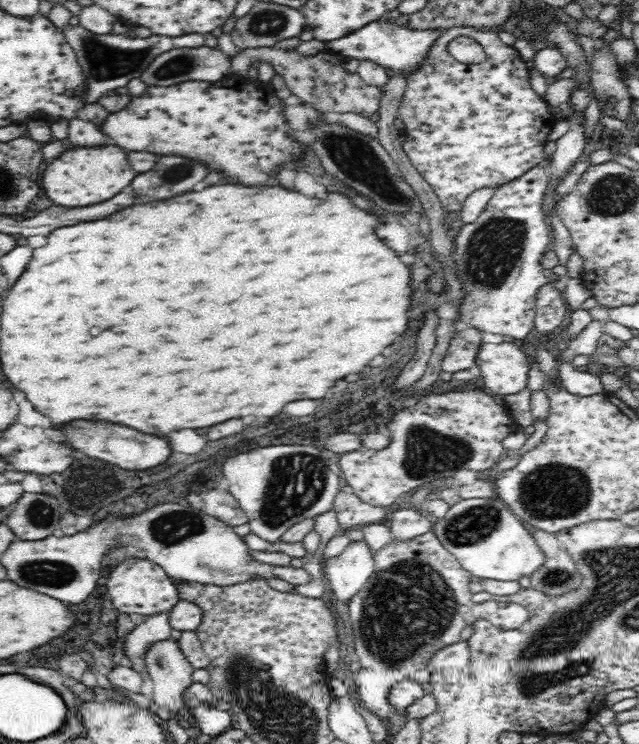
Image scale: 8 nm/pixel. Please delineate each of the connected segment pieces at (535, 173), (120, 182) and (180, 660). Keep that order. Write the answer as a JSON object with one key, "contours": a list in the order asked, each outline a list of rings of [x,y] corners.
{"contours":[[[[535,169],[525,172],[517,179],[498,185],[492,198],[484,207],[478,220],[466,222],[456,232],[451,270],[460,283],[460,292],[451,300],[458,309],[455,320],[464,326],[490,334],[502,334],[515,338],[528,336],[535,326],[536,296],[546,284],[555,279],[541,267],[540,256],[550,247],[551,230],[542,211],[544,192],[548,188],[550,174],[547,170]]],[[[94,146],[94,148],[70,148],[62,152],[58,158],[42,174],[42,186],[46,194],[60,206],[84,206],[102,202],[126,188],[130,180],[136,176],[132,170],[124,150],[120,146]]],[[[162,640],[156,642],[146,658],[145,666],[152,679],[153,705],[165,706],[172,714],[186,708],[183,690],[193,683],[193,666],[185,659],[178,642]]]]}

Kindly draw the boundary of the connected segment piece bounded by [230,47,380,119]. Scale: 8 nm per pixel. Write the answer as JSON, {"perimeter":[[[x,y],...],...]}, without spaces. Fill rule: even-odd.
{"perimeter":[[[262,47],[260,50],[243,49],[231,57],[231,74],[246,78],[249,64],[254,58],[257,58],[260,63],[262,61],[272,63],[273,72],[282,75],[289,90],[301,98],[302,102],[309,102],[320,113],[352,112],[369,119],[380,108],[380,90],[368,90],[368,86],[364,86],[362,90],[352,90],[352,86],[346,86],[354,74],[350,74],[350,71],[346,69],[343,62],[344,56],[340,53],[324,50],[313,55],[306,55],[296,49],[291,51],[272,49],[272,47]]]}

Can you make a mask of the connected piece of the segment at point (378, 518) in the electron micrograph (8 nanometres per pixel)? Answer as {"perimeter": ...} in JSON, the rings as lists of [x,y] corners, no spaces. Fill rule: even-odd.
{"perimeter":[[[350,489],[339,491],[334,505],[337,510],[338,524],[348,530],[361,528],[372,522],[386,522],[385,508],[378,508],[363,502]]]}

